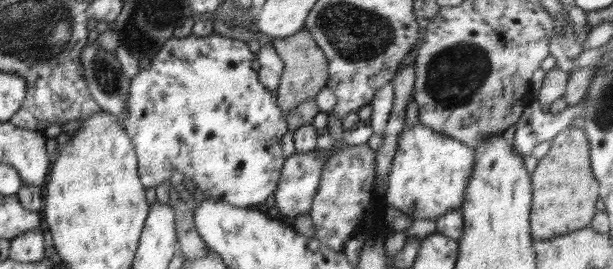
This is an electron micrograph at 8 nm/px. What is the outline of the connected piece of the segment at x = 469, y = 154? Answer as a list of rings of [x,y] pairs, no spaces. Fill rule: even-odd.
[[[420,120],[414,125],[404,121],[387,177],[385,203],[414,220],[435,220],[450,210],[461,209],[474,168],[474,152],[474,148],[446,134],[435,132]]]

